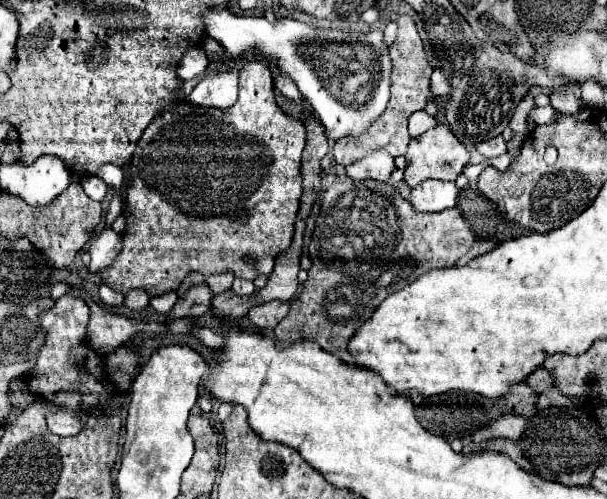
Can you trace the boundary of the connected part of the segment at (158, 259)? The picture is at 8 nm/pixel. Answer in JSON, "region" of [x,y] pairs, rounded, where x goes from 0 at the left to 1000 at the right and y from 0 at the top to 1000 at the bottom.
{"region":[[[412,122],[395,142],[395,174],[392,174],[392,202],[376,218],[353,218],[353,214],[320,214],[306,202],[293,206],[287,222],[273,222],[264,234],[257,234],[241,263],[234,267],[217,327],[214,327],[214,371],[208,379],[208,419],[214,419],[214,431],[208,435],[208,463],[201,471],[201,503],[188,519],[185,535],[165,543],[165,555],[178,575],[185,575],[194,587],[211,587],[214,579],[237,579],[244,595],[270,591],[273,583],[290,583],[293,571],[303,563],[303,555],[316,543],[326,543],[333,551],[353,551],[353,547],[386,547],[386,555],[395,559],[422,559],[425,551],[445,551],[451,539],[455,511],[468,507],[468,499],[478,495],[481,471],[484,471],[484,447],[494,415],[494,391],[498,391],[498,351],[494,351],[494,315],[501,303],[504,263],[498,242],[471,230],[455,198],[451,198],[451,166],[448,146],[442,130],[432,130],[425,122]]]}

